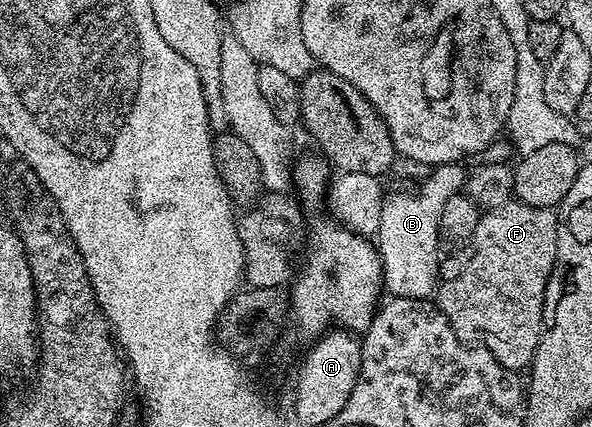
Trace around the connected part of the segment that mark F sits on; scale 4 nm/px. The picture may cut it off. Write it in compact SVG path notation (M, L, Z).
M514 198L509 203L499 206L498 208L490 208L481 212L479 222L475 226L475 234L473 235L473 246L469 253L469 261L454 280L441 280L439 287L435 292L435 303L440 308L443 315L447 318L447 322L451 322L451 330L455 330L458 338L465 341L466 344L480 346L486 348L492 356L499 361L505 368L514 370L525 370L532 365L533 355L537 349L537 343L541 341L541 330L547 315L547 305L545 303L545 291L547 290L547 282L549 275L553 269L555 262L555 254L557 253L557 214L554 209L540 208L539 206L527 206L522 204L520 200Z

